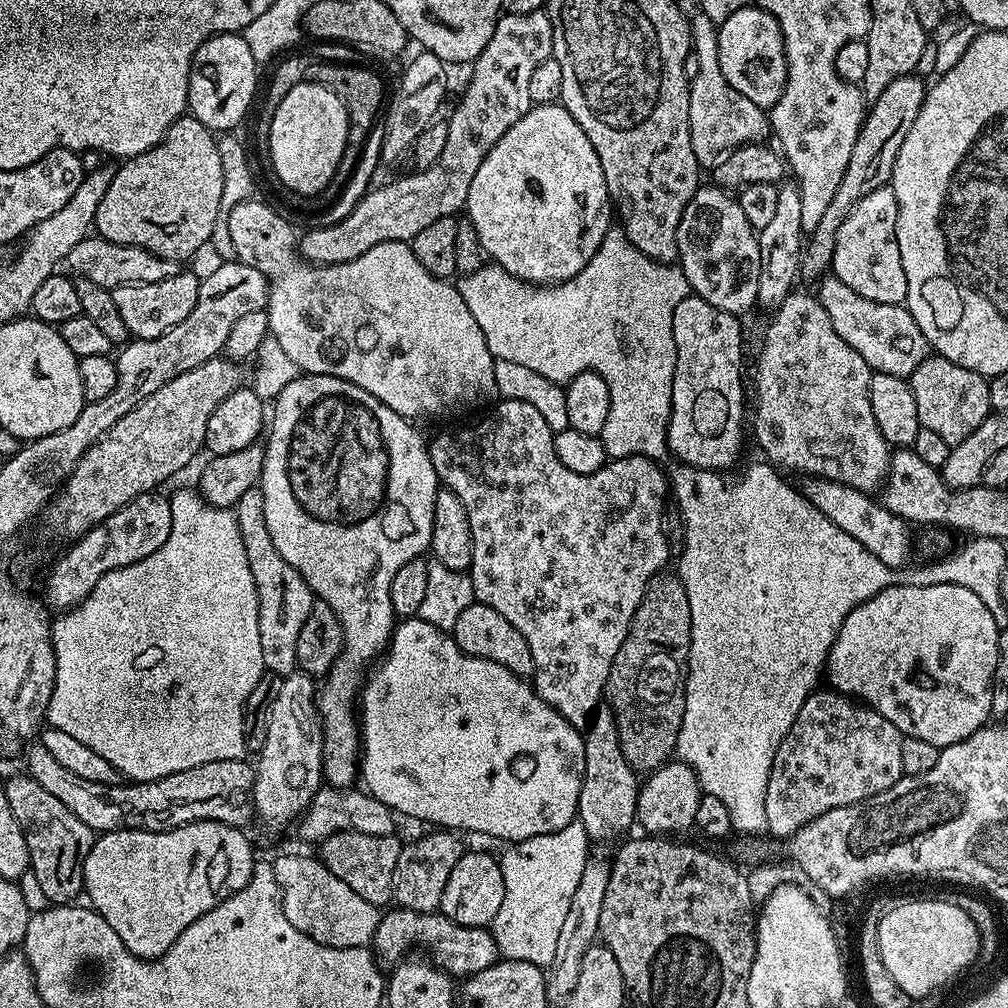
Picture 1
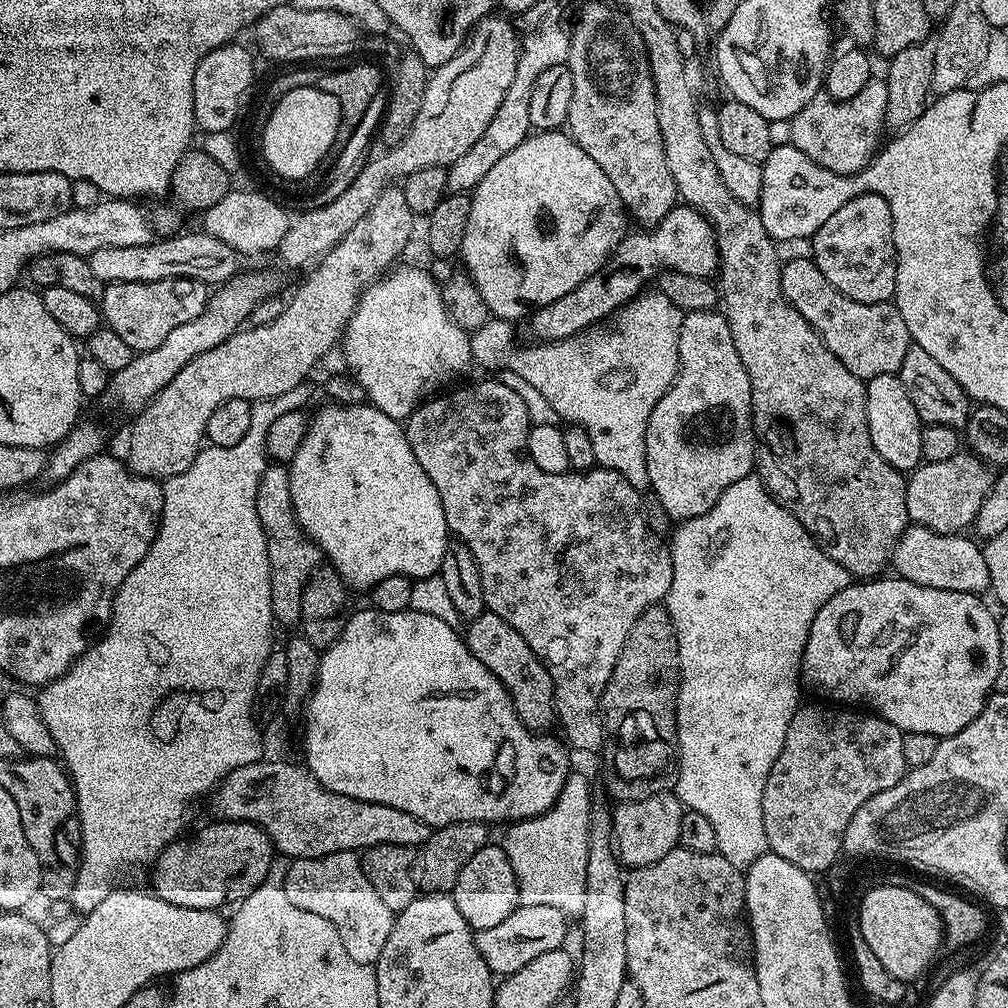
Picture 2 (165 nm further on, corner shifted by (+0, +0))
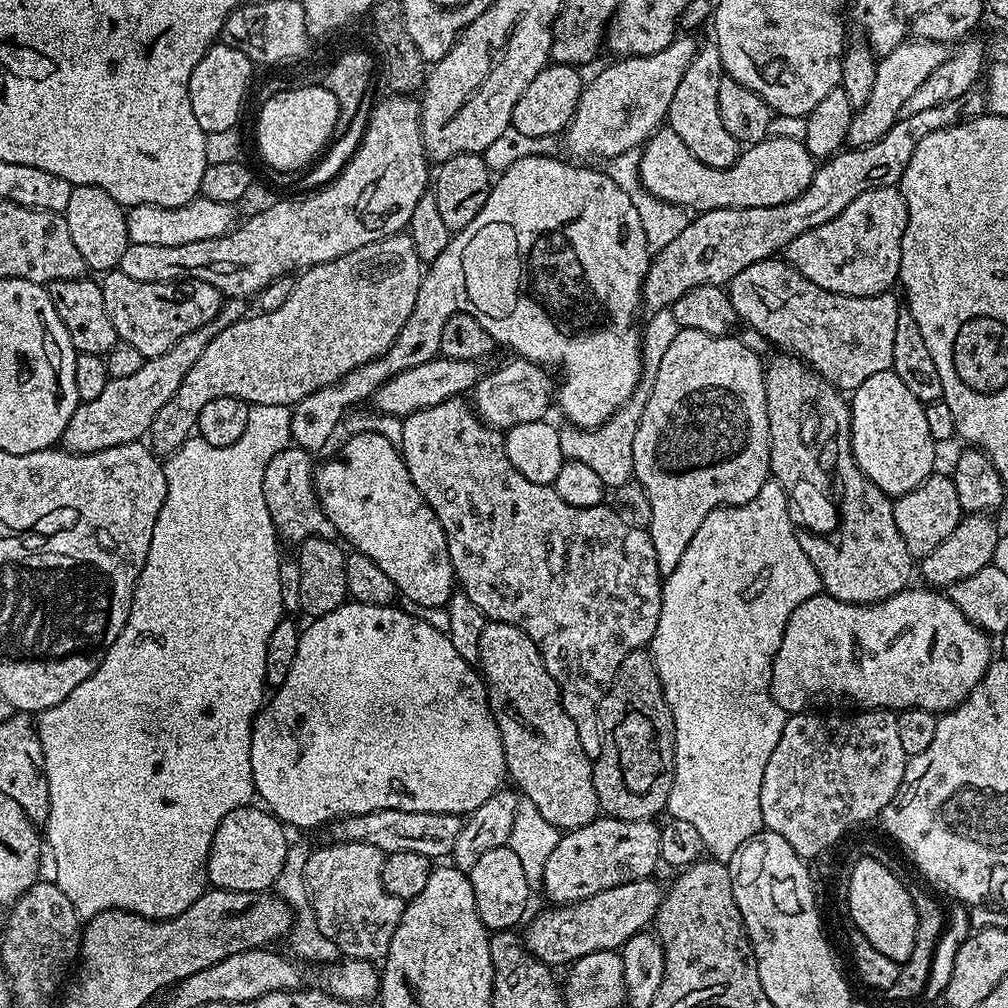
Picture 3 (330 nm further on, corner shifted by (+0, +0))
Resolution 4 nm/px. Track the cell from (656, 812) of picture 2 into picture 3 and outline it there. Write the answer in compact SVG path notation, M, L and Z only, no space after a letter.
M601 815L586 826L565 831L558 846L546 858L542 889L553 905L573 904L590 898L610 886L646 880L660 859L661 825L651 820L619 820Z

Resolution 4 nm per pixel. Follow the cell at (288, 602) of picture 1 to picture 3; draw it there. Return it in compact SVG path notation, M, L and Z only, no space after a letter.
M289 446L274 454L274 458L270 458L270 466L266 466L266 474L262 478L262 494L266 494L266 510L270 510L276 535L281 541L299 542L310 538L337 539L338 533L334 522L326 518L316 497L312 460L314 460L313 453L307 452L305 448Z

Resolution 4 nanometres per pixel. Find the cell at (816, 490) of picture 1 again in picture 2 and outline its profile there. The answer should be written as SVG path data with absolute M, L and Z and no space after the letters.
M909 525L892 549L892 568L901 579L924 588L981 595L990 587L988 567L981 545L966 537L961 533L942 535L920 525Z

